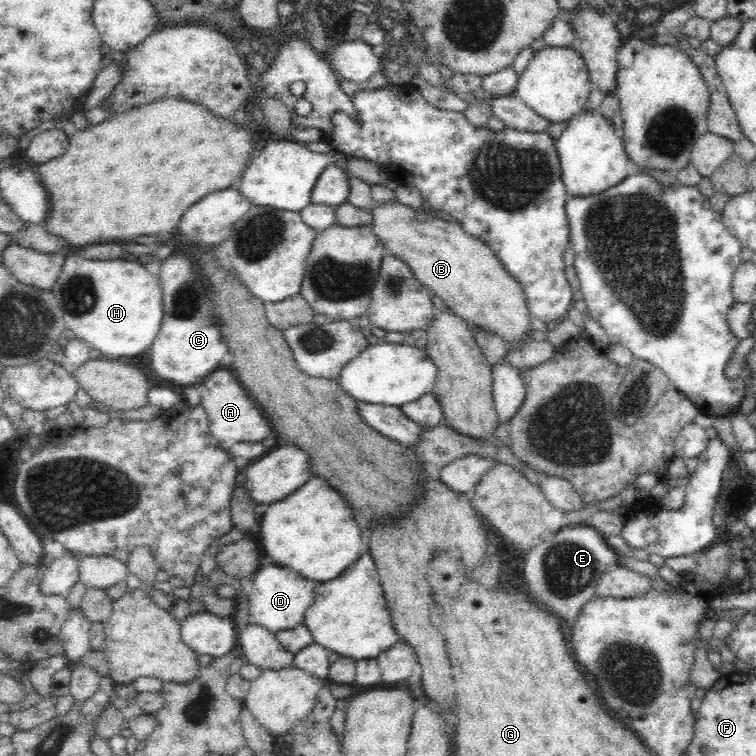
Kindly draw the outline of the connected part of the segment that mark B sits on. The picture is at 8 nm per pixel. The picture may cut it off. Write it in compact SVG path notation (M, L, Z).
M396 199L374 203L370 214L373 218L368 226L385 246L386 253L402 260L414 273L419 284L430 291L432 297L442 299L444 305L454 314L468 324L475 324L497 334L511 344L518 344L526 334L532 332L528 323L532 316L528 314L527 299L522 286L504 269L495 253L480 239L468 235L460 224L433 218L430 213L404 205Z

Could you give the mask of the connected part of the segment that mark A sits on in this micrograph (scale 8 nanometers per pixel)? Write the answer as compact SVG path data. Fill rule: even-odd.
M228 361L210 375L204 376L204 380L199 386L202 388L199 404L204 407L208 415L210 434L220 444L228 446L235 442L260 442L272 432L266 414L258 407L257 401L241 385L237 376L232 373Z

